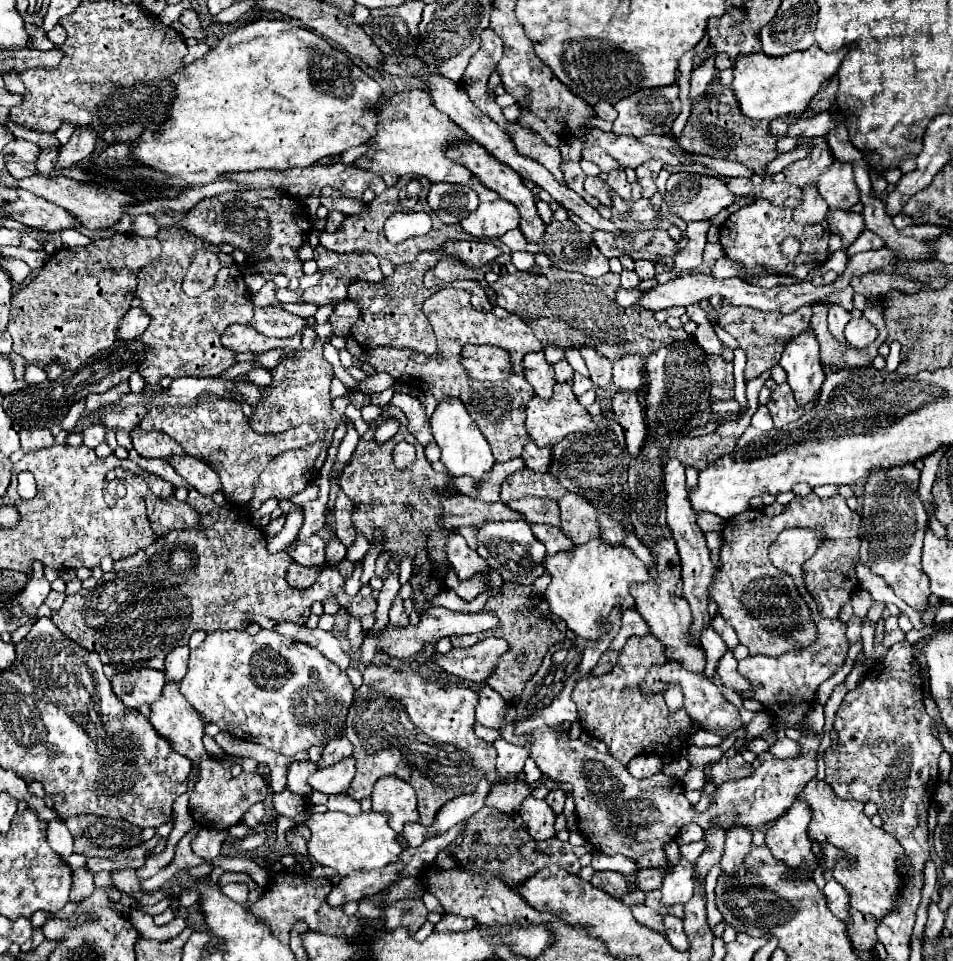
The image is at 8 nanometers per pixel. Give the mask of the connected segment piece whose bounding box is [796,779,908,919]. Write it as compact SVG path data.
M812 779L796 797L806 801L812 811L812 821L808 825L810 841L830 843L844 851L844 857L834 865L834 879L846 889L850 897L850 907L860 913L870 913L876 919L882 919L886 911L896 903L900 891L900 877L896 875L896 865L902 859L908 863L904 849L896 839L884 833L880 827L874 827L864 815L864 805L856 801L846 801L836 797L828 783Z

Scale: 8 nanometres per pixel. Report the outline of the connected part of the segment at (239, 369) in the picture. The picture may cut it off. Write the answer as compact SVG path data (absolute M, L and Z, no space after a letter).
M245 361L243 363L236 364L228 370L224 371L219 375L219 377L226 380L234 379L237 376L246 375L252 369L254 369L254 364L252 361Z

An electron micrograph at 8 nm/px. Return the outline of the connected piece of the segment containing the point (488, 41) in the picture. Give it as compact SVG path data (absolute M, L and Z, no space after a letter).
M484 29L482 35L482 45L476 51L476 55L470 59L470 65L462 77L462 87L466 89L466 93L470 95L472 103L486 113L494 123L498 123L498 127L504 131L508 121L502 115L502 109L496 105L496 101L488 95L488 79L490 73L496 69L500 55L502 55L502 43L500 39L496 39L496 33L492 29Z

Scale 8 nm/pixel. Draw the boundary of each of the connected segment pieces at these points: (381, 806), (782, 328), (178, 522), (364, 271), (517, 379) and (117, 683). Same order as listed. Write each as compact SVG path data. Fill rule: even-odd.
M394 775L382 777L372 791L372 809L390 813L390 827L400 833L404 823L418 821L416 791Z
M722 303L722 307L716 309L716 315L714 315L714 323L720 325L724 331L728 331L732 337L740 339L740 345L746 353L758 353L760 349L760 341L758 339L770 339L770 343L780 337L780 339L792 339L796 335L800 335L802 331L808 329L810 325L810 317L812 317L812 307L800 307L796 309L794 313L788 313L788 315L782 315L782 313L774 313L774 311L758 311L758 309L752 309L752 307L736 307L736 305L730 305L730 303Z
M174 495L158 499L158 503L146 503L148 521L156 535L164 535L174 529L190 529L200 525L200 515L188 503L178 501Z
M318 245L314 249L314 257L318 263L318 271L322 273L320 281L316 287L310 287L308 291L302 293L300 303L312 303L312 305L336 305L340 301L346 299L346 289L350 283L354 281L370 281L370 283L378 283L380 279L384 279L380 267L378 267L378 259L372 253L366 251L356 251L356 253L336 253L336 251L328 251L322 245Z
M440 289L424 301L424 313L432 313L430 323L434 325L438 349L434 355L424 355L412 349L394 349L394 347L374 347L366 349L368 365L376 371L388 371L396 381L406 381L418 389L432 393L436 399L442 397L460 397L468 407L472 419L478 423L482 435L488 439L492 455L496 461L510 461L520 457L524 443L528 443L528 431L524 427L524 405L532 399L532 387L524 383L522 361L526 353L543 350L543 345L532 333L532 327L510 315L508 319L498 319L492 313L480 313L472 309L470 295L462 289ZM500 321L500 323L494 323ZM464 345L500 346L510 351L511 358L518 358L518 372L512 373L506 381L500 383L478 383L464 375L460 363L460 351Z
M136 669L126 673L116 673L112 677L112 689L130 709L138 709L144 703L154 703L162 695L164 671L156 669Z

